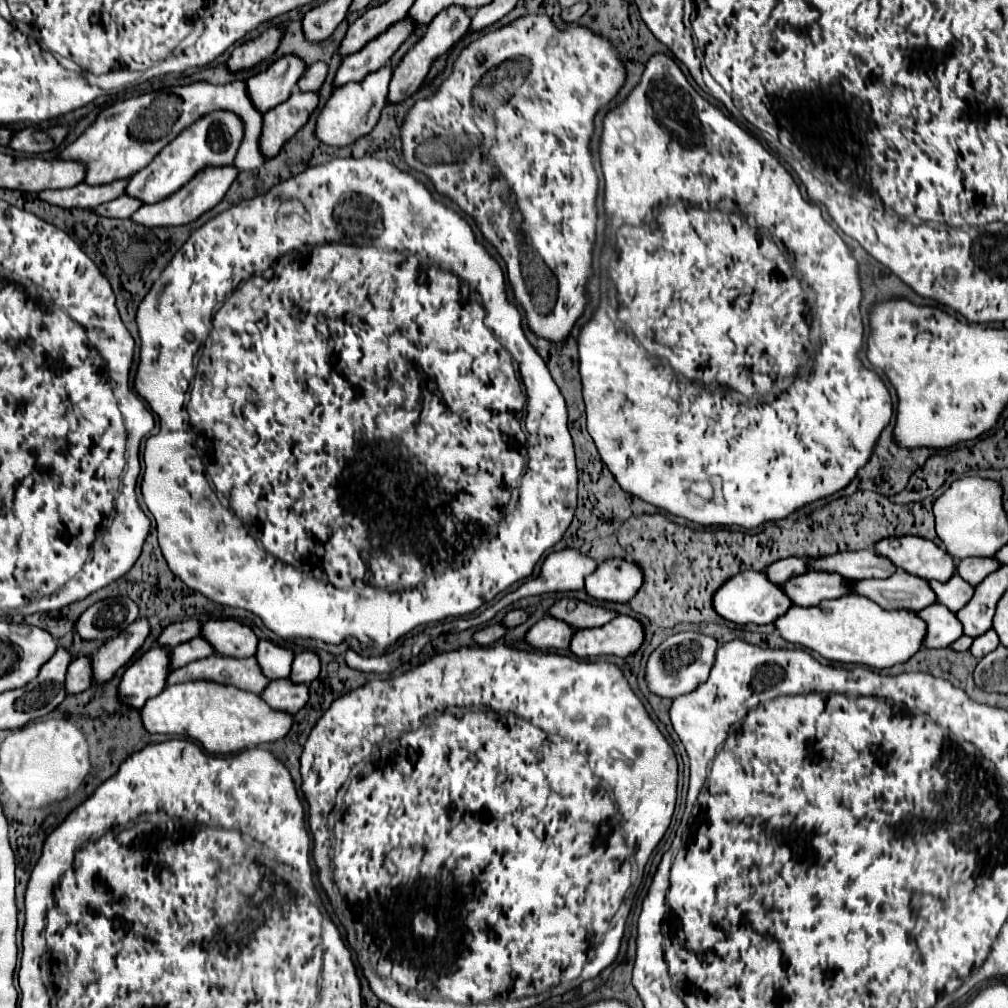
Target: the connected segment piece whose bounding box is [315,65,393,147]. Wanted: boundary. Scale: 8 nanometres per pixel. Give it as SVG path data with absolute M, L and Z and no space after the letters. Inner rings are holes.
M385 65L383 69L367 75L363 83L347 83L341 89L333 91L333 95L327 99L325 107L317 115L317 125L315 125L317 141L331 147L345 147L357 141L359 137L369 135L369 131L373 131L373 127L377 125L381 109L385 107L391 73L393 73L393 67Z

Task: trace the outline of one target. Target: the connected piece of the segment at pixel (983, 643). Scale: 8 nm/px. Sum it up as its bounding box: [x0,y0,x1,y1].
[971,629,999,659]

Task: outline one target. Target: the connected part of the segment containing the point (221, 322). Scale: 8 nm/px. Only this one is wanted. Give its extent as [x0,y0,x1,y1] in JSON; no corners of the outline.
[135,155,577,651]

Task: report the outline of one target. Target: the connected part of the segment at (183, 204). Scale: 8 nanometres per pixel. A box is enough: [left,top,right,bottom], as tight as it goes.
[133,167,237,227]

